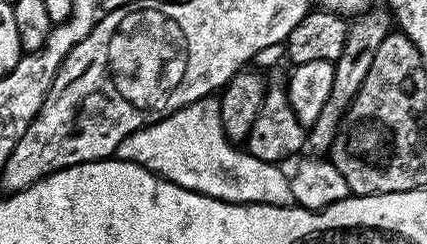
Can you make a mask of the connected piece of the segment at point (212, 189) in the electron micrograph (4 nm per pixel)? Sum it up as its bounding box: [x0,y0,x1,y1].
[116,95,293,207]

